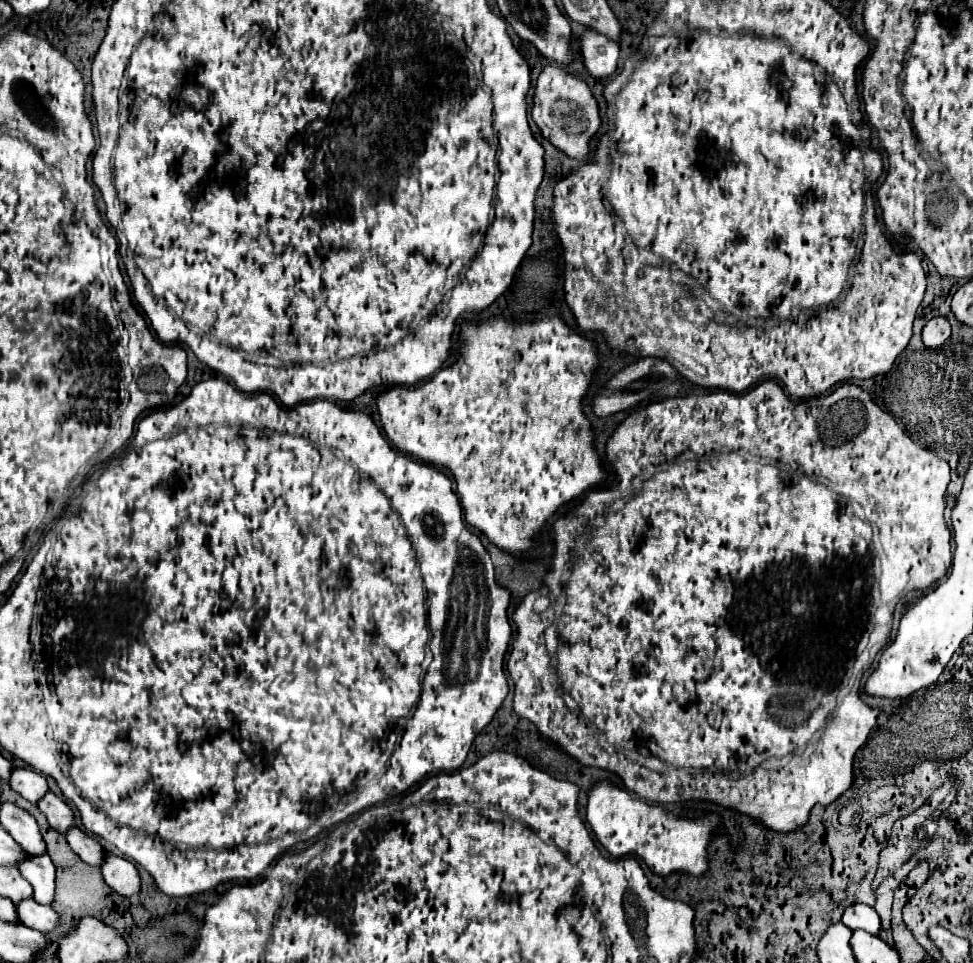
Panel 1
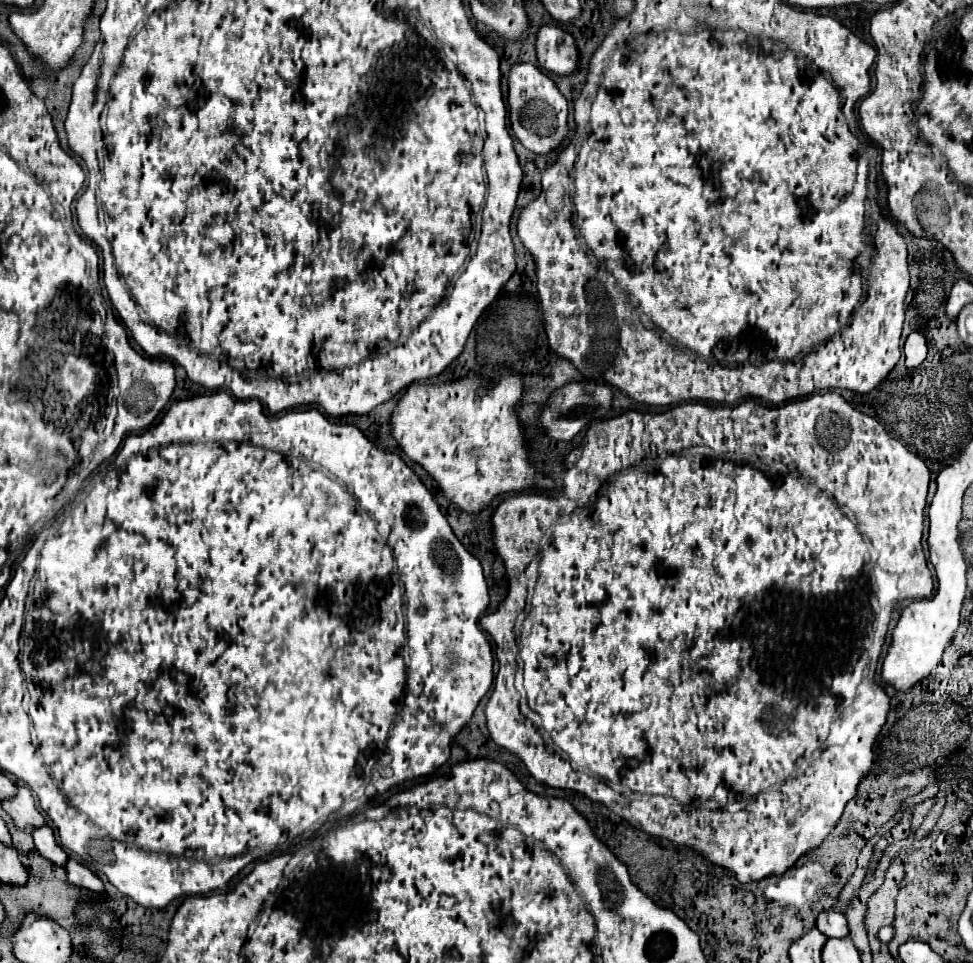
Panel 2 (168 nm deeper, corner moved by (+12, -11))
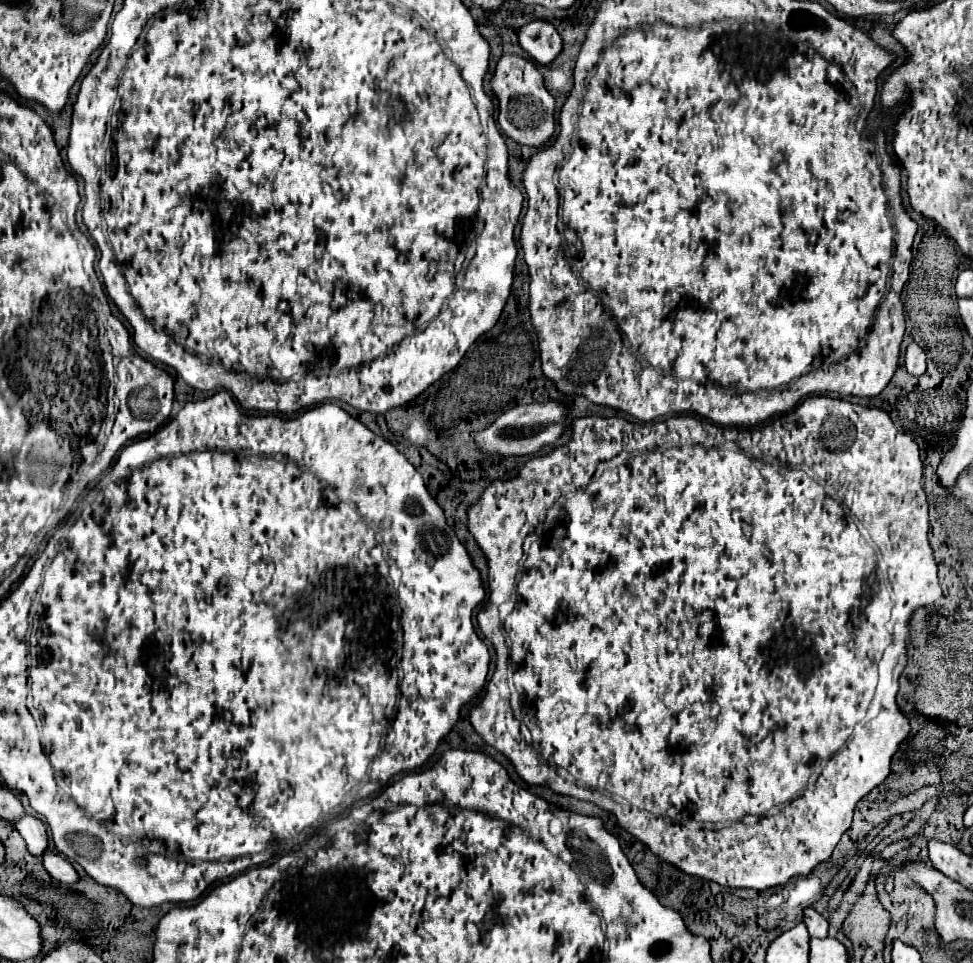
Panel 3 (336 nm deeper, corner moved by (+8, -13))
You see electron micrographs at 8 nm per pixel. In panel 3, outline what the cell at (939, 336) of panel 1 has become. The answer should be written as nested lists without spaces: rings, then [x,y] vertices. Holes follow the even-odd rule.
[[[910,344],[906,348],[906,356],[904,356],[904,366],[908,370],[908,374],[912,376],[920,376],[926,372],[926,350],[918,344]]]

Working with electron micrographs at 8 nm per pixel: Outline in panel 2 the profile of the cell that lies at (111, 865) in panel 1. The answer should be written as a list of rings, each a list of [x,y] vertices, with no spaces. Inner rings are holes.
[[[68,860],[66,864],[66,870],[68,870],[68,880],[80,888],[86,888],[94,894],[104,894],[104,884],[102,880],[90,870],[86,868],[84,864],[76,862],[76,860]]]

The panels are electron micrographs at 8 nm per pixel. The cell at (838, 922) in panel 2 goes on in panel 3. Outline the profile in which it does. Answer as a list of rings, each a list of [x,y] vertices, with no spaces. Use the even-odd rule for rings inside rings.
[[[806,908],[804,910],[802,922],[806,924],[810,936],[814,936],[814,938],[826,938],[826,934],[828,934],[828,920],[822,914],[818,914],[814,908]]]

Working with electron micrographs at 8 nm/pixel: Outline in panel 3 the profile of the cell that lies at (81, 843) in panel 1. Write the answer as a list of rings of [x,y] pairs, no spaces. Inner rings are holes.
[[[22,816],[12,822],[12,826],[20,832],[20,836],[26,842],[26,848],[34,856],[42,856],[46,846],[48,846],[48,832],[46,826],[34,818],[34,816]]]

